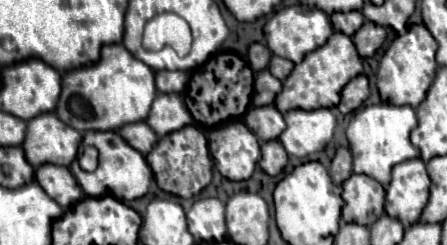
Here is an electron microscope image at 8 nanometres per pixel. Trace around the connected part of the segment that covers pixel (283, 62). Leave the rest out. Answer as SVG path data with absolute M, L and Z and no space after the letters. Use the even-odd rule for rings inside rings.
M272 56L270 66L268 66L268 70L270 70L278 80L284 80L284 78L292 72L292 68L294 68L294 64L292 64L290 60L286 60L286 58L280 58L280 56Z

